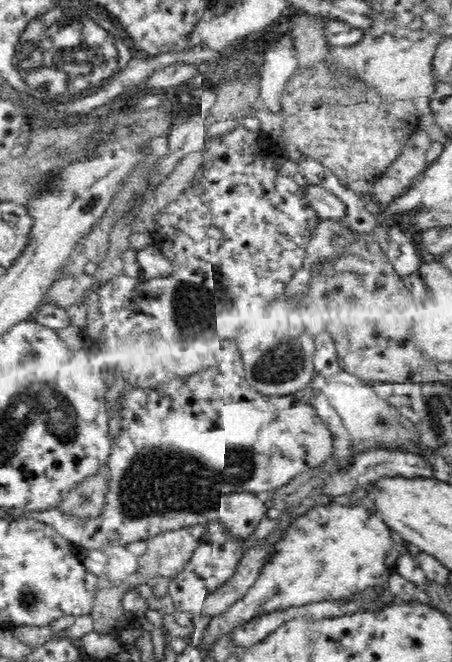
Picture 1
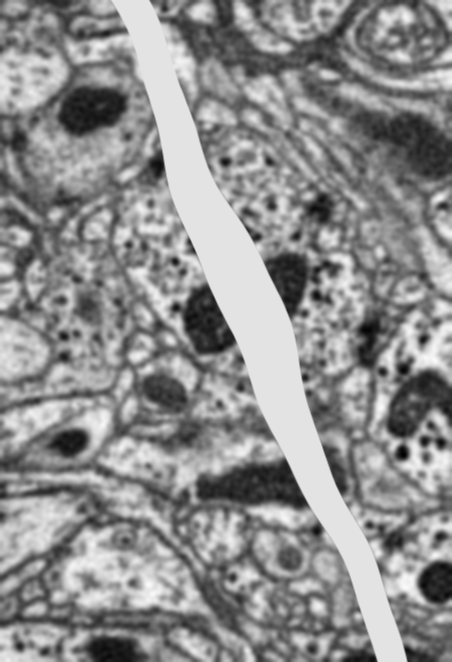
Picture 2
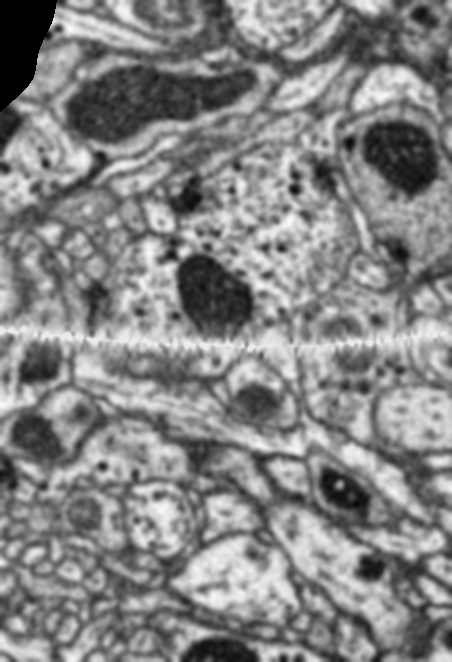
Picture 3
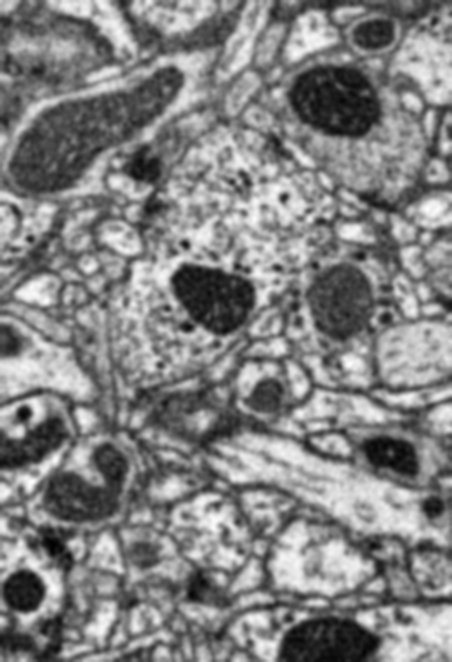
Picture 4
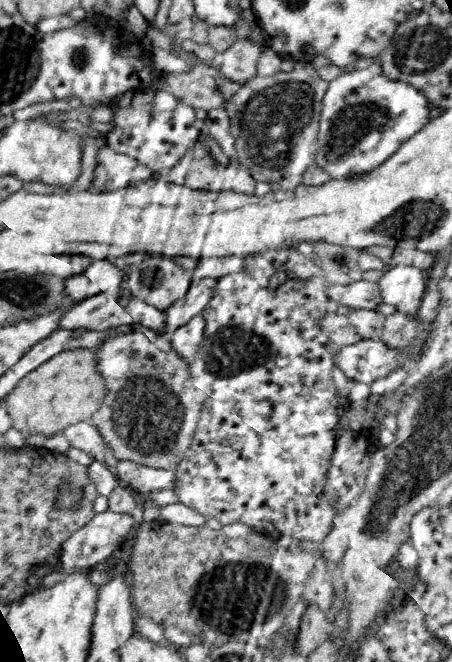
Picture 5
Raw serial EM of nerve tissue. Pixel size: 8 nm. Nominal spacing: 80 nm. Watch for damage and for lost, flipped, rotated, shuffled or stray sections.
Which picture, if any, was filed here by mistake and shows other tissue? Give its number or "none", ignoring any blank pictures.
none

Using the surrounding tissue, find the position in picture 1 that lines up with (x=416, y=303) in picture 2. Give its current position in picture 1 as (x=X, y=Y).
(x=44, y=323)

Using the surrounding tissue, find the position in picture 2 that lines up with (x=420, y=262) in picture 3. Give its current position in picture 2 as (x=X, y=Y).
(x=43, y=204)

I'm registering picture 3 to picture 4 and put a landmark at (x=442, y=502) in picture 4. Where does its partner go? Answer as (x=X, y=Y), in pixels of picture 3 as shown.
(x=381, y=564)

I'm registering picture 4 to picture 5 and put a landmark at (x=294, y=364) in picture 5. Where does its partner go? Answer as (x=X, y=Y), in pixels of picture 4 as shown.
(x=173, y=260)

